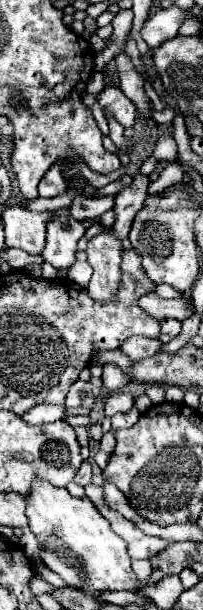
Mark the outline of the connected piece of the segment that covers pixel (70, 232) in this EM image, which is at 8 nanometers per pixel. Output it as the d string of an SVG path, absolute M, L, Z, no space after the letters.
M62 208L50 212L50 220L46 224L46 248L42 252L44 260L50 262L56 270L68 268L76 262L76 244L84 236L86 228L82 222L72 218L70 208Z

